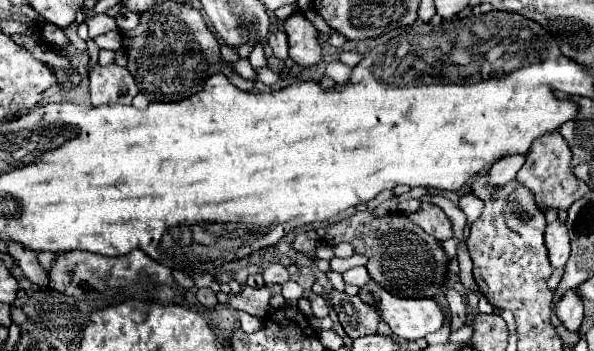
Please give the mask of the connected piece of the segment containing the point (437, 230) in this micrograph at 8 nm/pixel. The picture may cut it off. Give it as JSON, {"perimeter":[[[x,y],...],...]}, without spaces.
{"perimeter":[[[422,199],[420,201],[420,207],[416,213],[410,215],[410,219],[420,225],[428,235],[436,237],[438,241],[446,241],[446,239],[452,239],[454,237],[454,231],[452,231],[452,221],[446,217],[446,213],[432,205],[430,201]]]}

